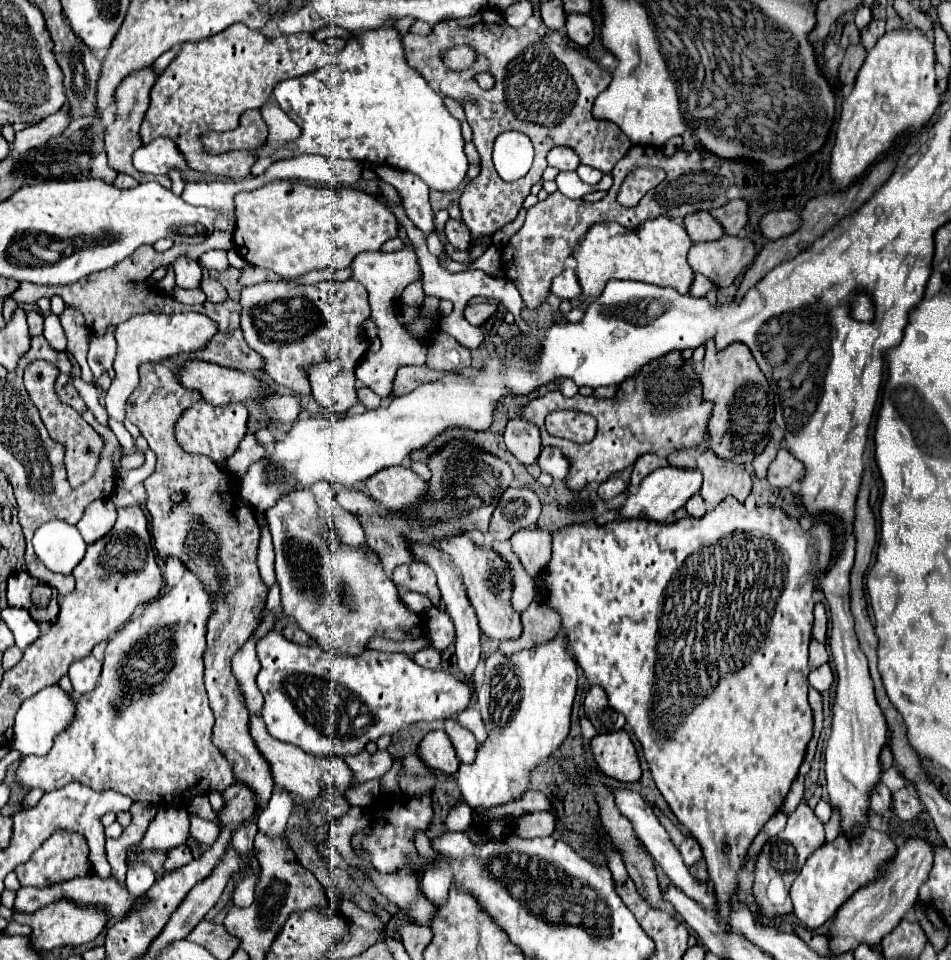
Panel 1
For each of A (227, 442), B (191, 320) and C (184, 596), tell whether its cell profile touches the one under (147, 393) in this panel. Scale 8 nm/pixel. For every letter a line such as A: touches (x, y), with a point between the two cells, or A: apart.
A: touches (180, 442)
B: touches (137, 380)
C: touches (208, 698)

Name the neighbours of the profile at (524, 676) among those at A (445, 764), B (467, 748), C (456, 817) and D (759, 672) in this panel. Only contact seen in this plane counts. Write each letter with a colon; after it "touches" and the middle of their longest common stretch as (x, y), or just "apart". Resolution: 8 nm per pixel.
A: touches (434, 768)
B: touches (473, 759)
C: touches (467, 803)
D: touches (568, 650)

